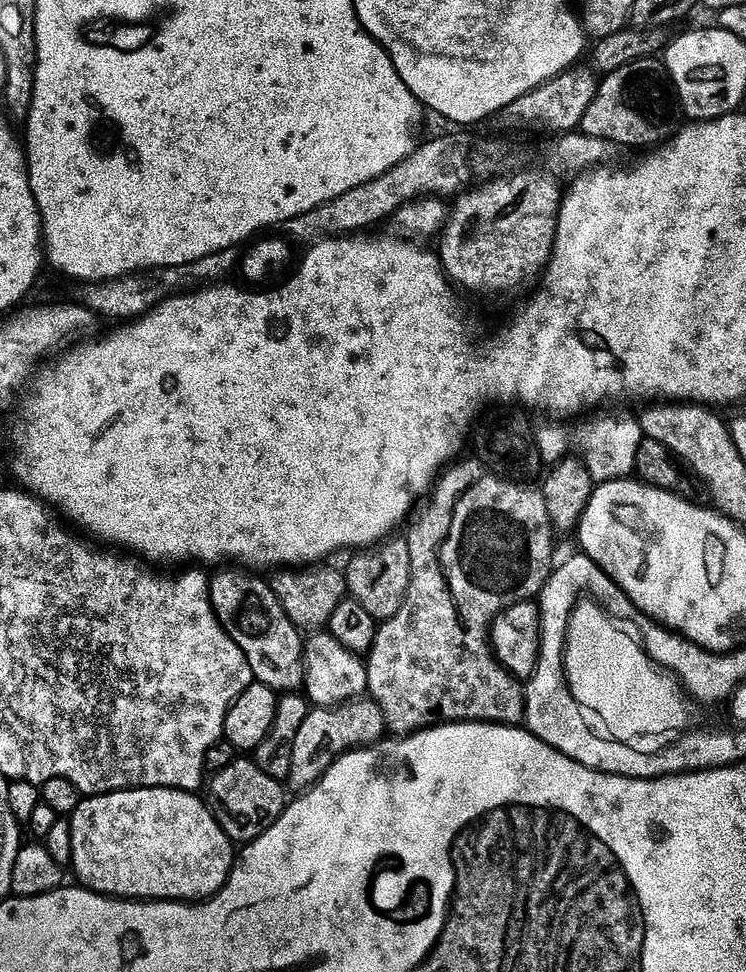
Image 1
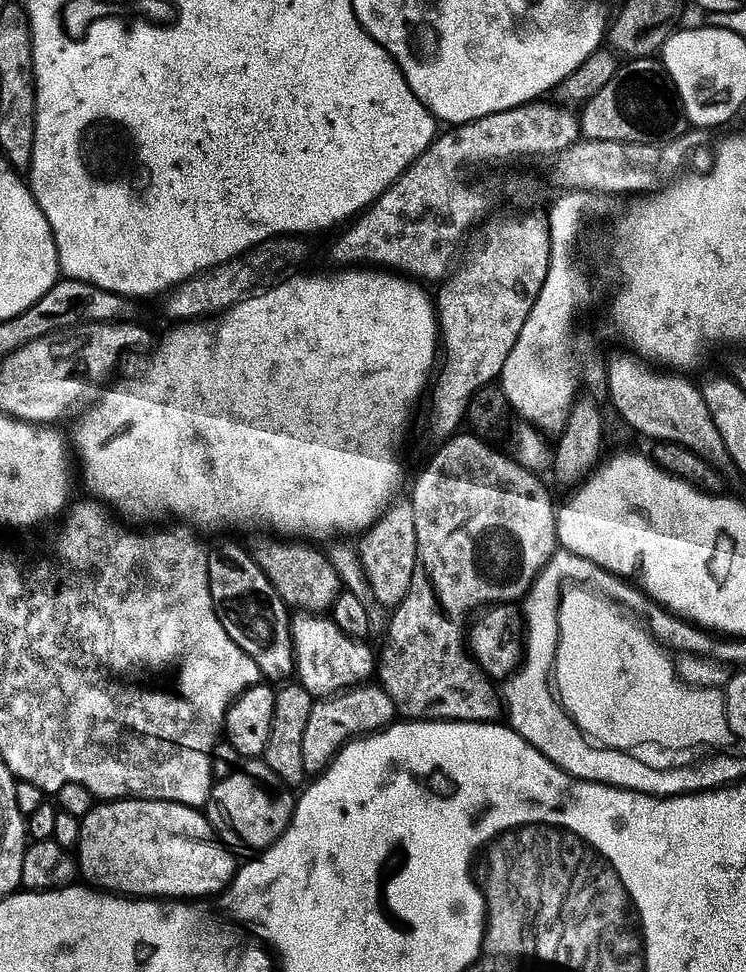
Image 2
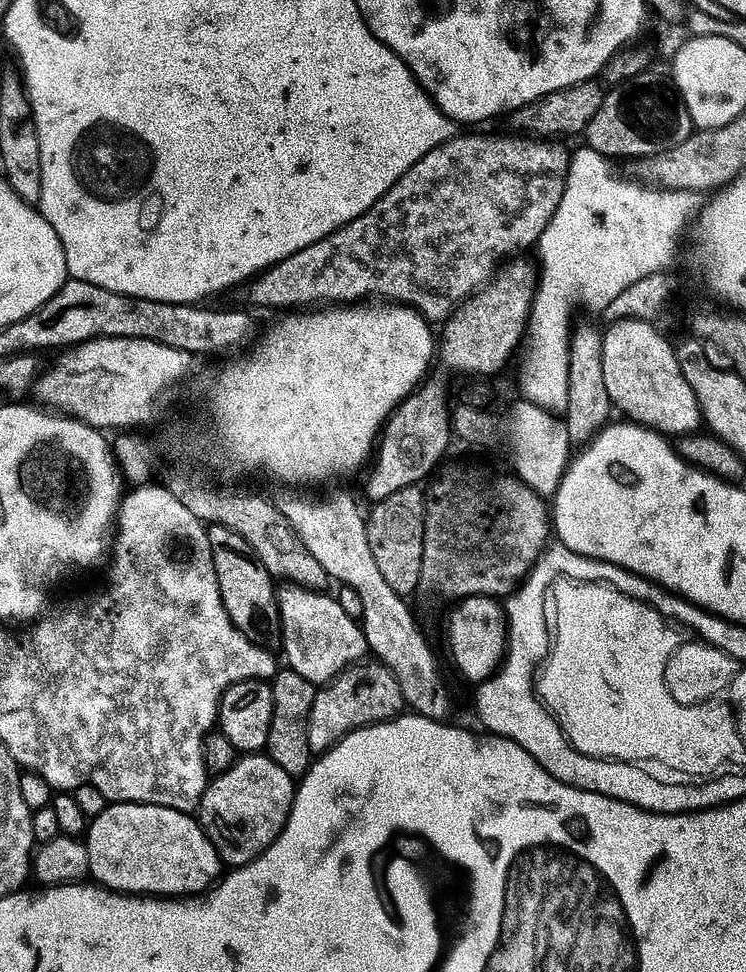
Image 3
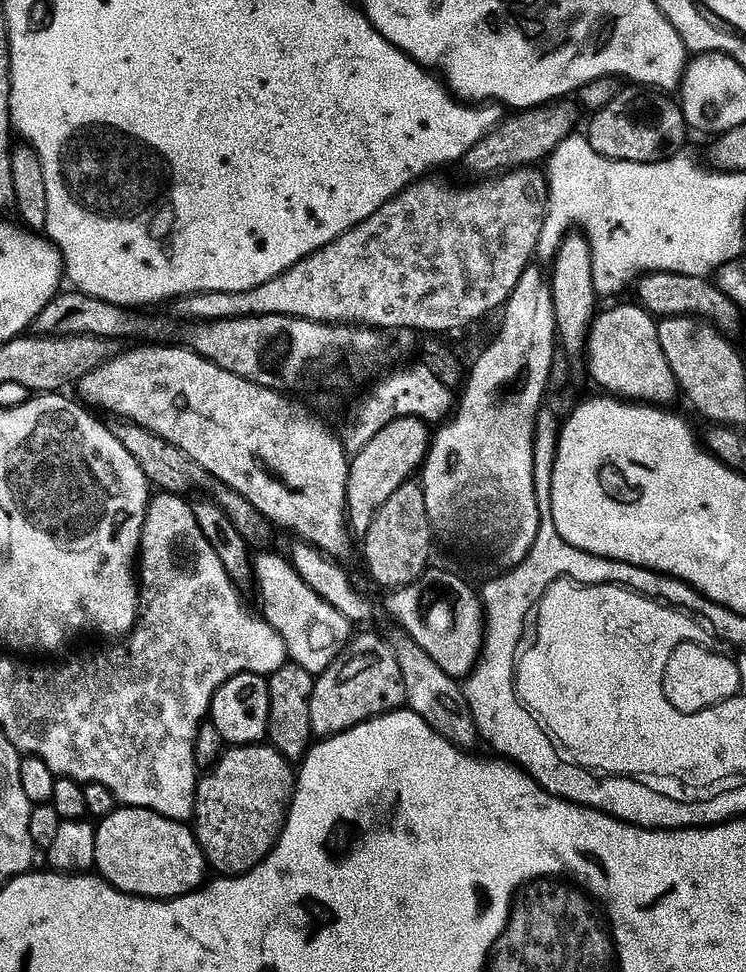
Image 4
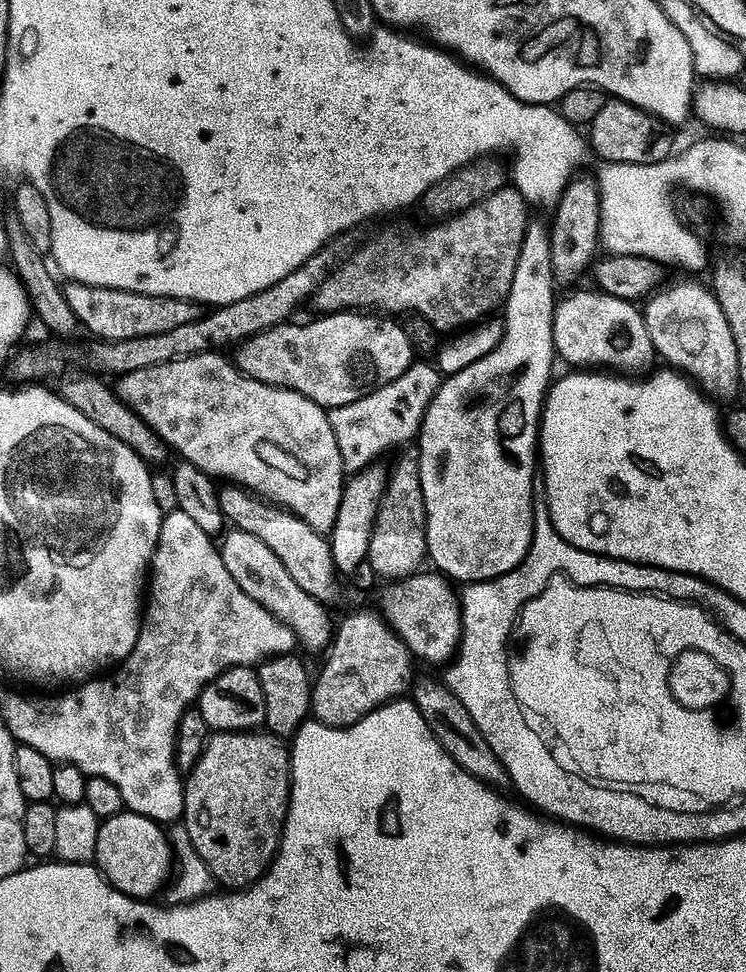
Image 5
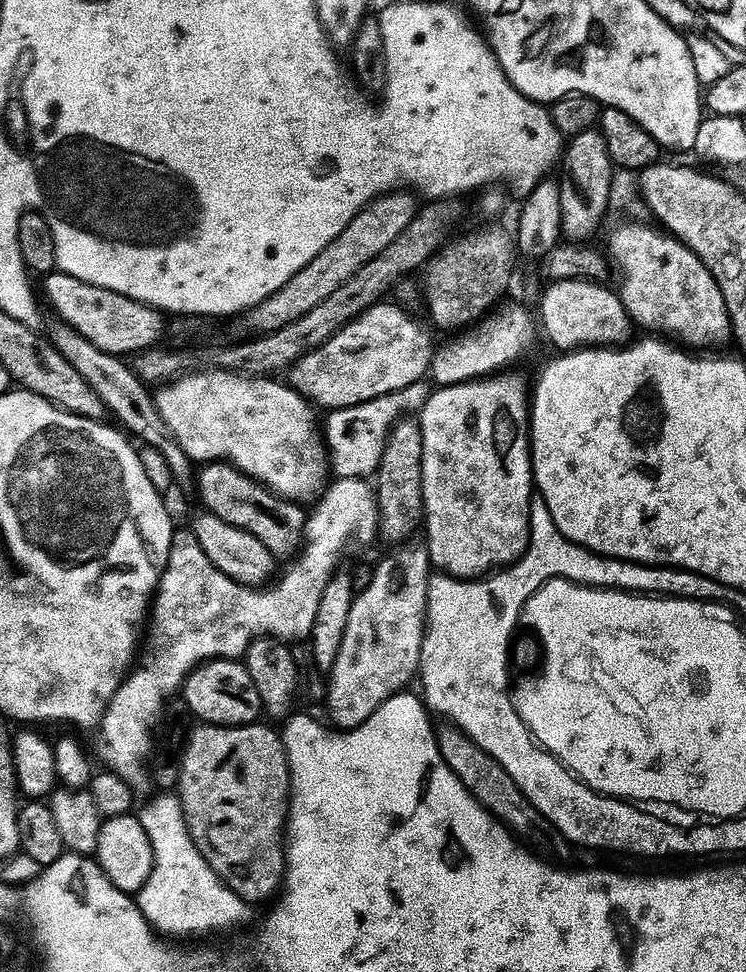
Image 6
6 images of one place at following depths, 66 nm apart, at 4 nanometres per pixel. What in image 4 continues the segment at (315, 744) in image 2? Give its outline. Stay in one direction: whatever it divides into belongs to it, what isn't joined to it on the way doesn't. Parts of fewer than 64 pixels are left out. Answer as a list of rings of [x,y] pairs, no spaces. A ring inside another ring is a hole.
[[[372,632],[361,636],[359,633],[353,635],[342,655],[315,681],[310,702],[312,731],[320,738],[337,736],[386,712],[403,709],[405,704],[406,686],[391,643]]]

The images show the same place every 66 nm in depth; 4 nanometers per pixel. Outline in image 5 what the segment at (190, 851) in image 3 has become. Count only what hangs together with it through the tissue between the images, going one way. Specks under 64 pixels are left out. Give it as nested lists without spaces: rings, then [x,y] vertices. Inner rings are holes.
[[[127,810],[103,821],[98,834],[96,864],[104,879],[119,892],[135,896],[137,900],[152,898],[164,883],[164,887],[169,883],[174,872],[174,844],[164,832],[167,831],[155,820]]]

